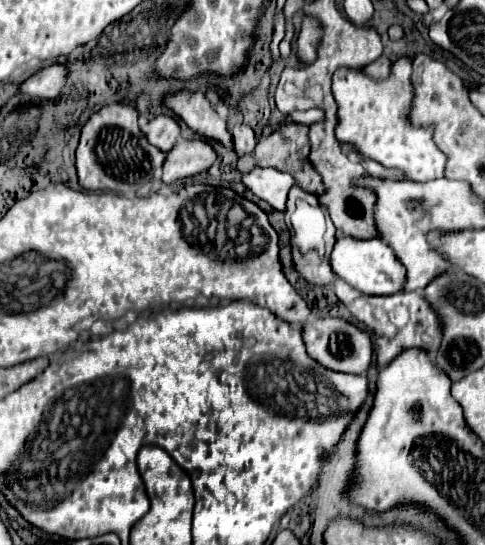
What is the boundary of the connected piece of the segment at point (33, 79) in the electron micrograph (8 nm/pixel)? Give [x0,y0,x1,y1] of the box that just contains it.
[22,64,68,100]

